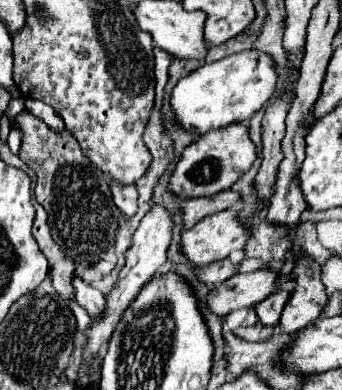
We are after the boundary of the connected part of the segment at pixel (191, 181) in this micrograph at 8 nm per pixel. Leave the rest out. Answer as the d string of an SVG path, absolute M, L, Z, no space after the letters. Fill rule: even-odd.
M244 123L226 125L226 129L214 129L202 135L198 141L186 147L176 171L170 177L170 189L182 197L208 197L224 189L230 189L246 169L256 161L256 145L250 139L250 131Z

